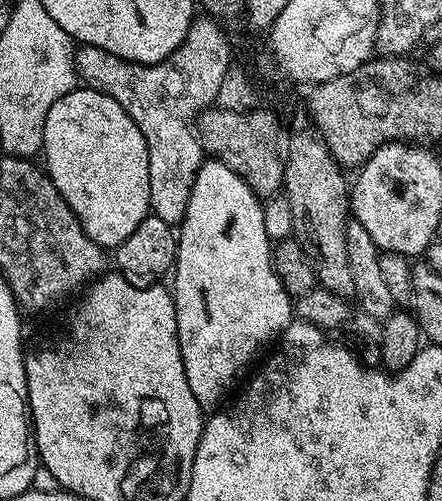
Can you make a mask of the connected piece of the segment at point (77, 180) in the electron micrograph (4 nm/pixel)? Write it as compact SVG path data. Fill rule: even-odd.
M78 87L71 90L67 95L63 95L63 99L58 99L51 106L51 111L47 111L47 123L43 127L43 168L49 174L50 179L55 183L55 187L59 191L59 195L63 195L63 199L67 203L67 207L71 207L71 211L75 211L75 215L79 219L79 223L83 227L83 231L92 239L95 244L101 246L106 251L116 250L127 239L127 235L131 235L131 231L135 231L135 227L139 227L139 223L143 223L143 219L150 216L149 207L149 164L147 163L147 143L143 131L139 131L137 124L131 119L131 115L127 115L127 111L123 107L119 107L119 103L115 103L115 99L111 99L111 95L107 95L98 89L88 87Z

